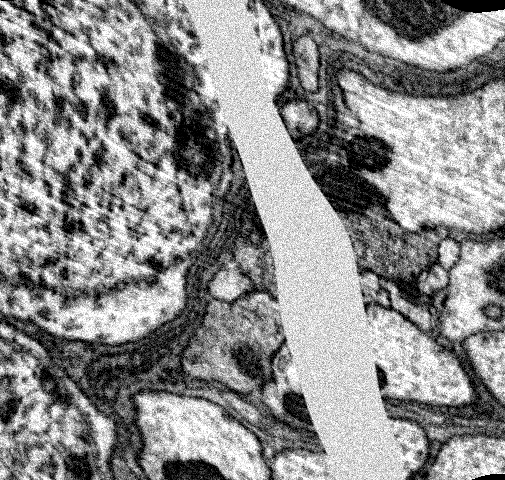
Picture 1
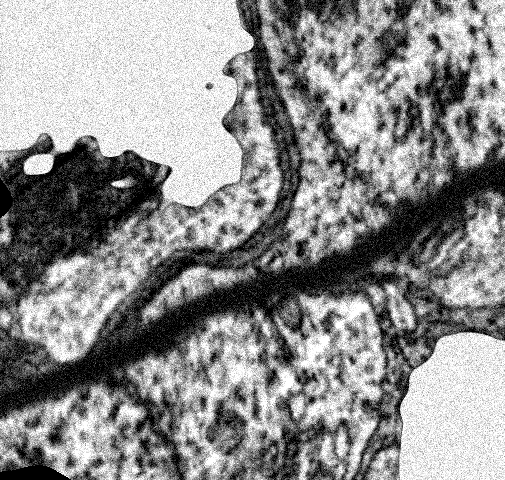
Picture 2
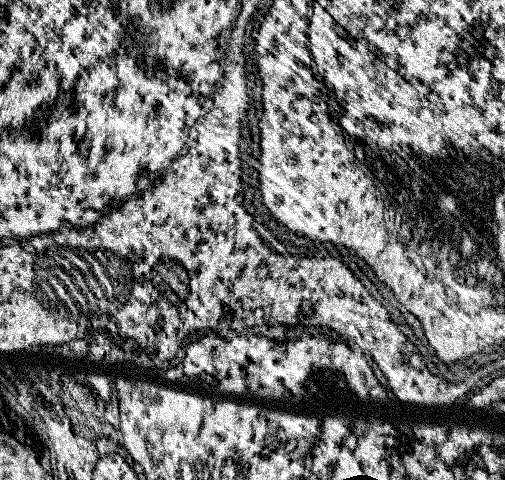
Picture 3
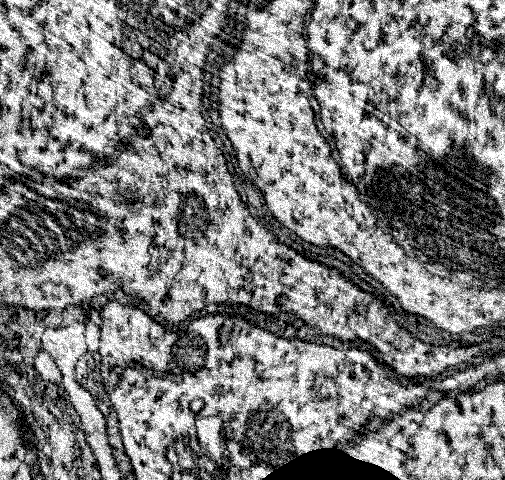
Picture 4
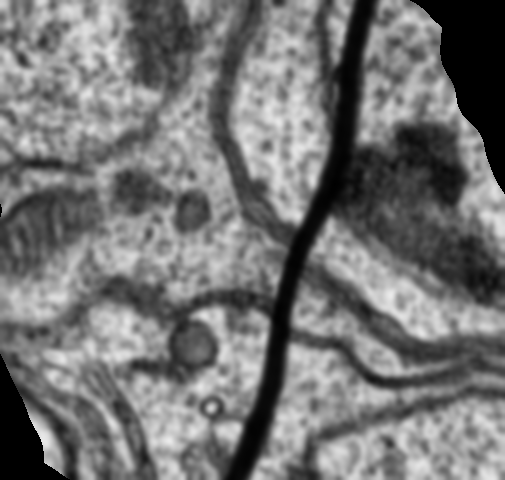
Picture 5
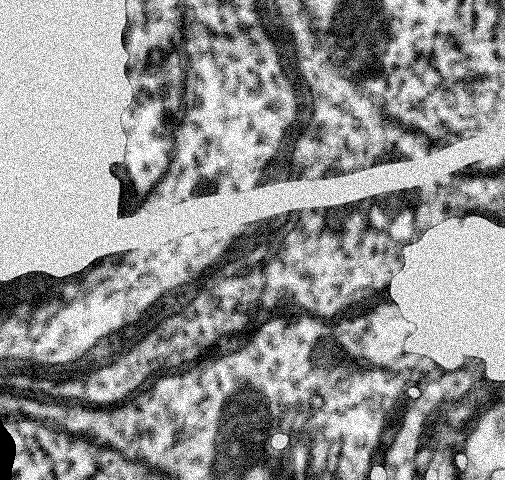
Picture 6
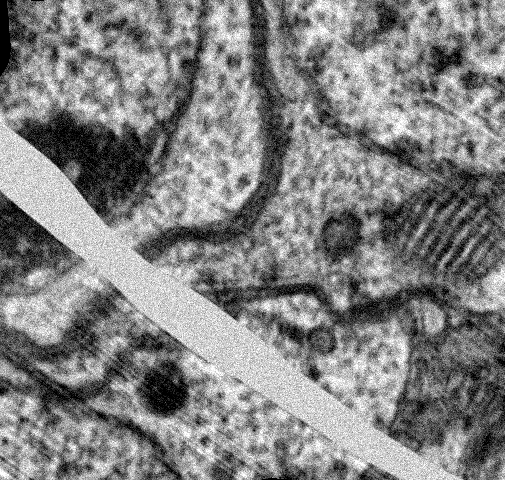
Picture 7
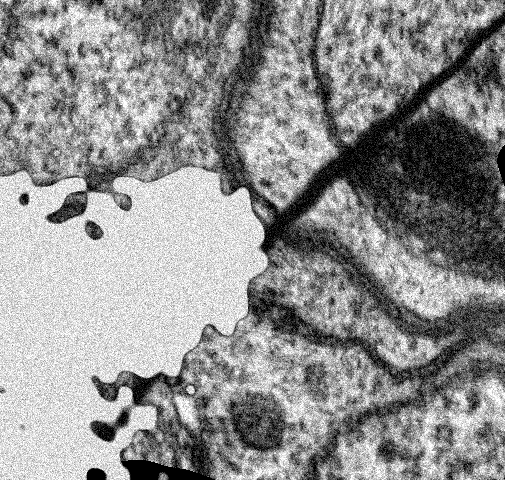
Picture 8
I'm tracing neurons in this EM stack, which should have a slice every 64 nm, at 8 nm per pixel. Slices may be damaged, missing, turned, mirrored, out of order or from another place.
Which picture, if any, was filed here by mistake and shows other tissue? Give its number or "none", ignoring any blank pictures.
1

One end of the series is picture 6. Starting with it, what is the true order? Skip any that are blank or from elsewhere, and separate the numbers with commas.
6, 5, 4, 8, 2, 7, 3

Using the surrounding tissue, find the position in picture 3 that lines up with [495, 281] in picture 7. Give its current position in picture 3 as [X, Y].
[31, 313]

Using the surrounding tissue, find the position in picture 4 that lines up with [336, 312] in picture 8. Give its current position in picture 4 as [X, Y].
[339, 310]

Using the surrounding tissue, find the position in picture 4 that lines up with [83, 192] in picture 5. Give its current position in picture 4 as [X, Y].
[72, 201]

